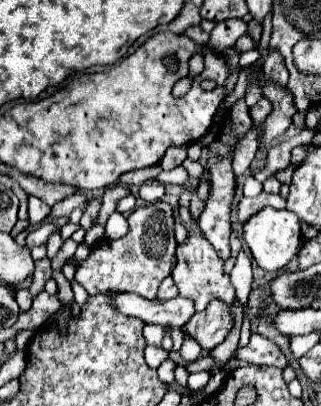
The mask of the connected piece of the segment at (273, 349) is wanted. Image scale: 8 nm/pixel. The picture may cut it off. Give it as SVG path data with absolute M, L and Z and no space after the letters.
M252 333L250 343L244 349L236 351L236 359L242 359L242 361L254 363L254 365L272 365L272 367L280 367L280 369L288 367L288 359L278 349L278 345L258 333Z

